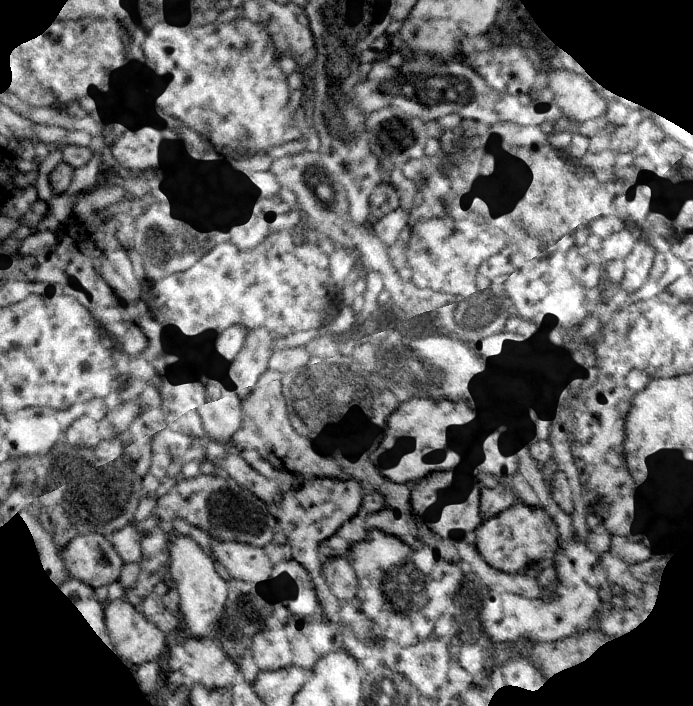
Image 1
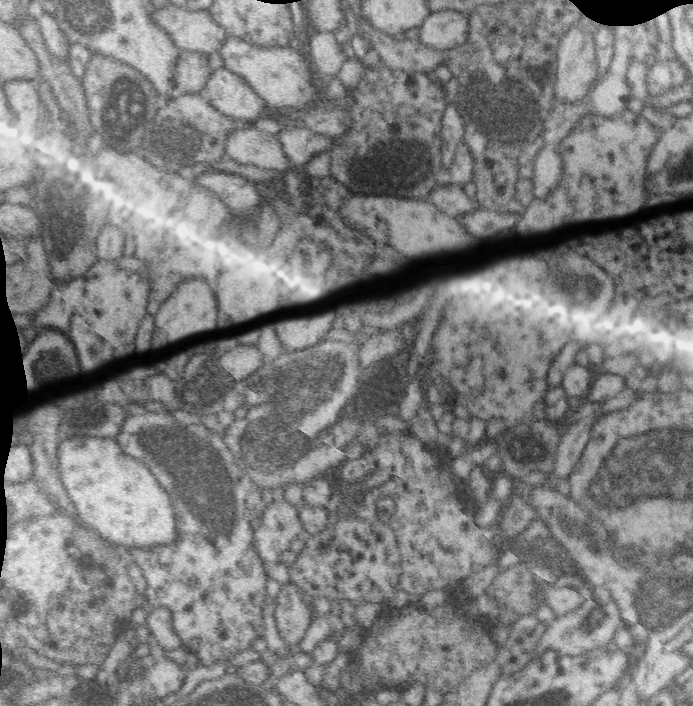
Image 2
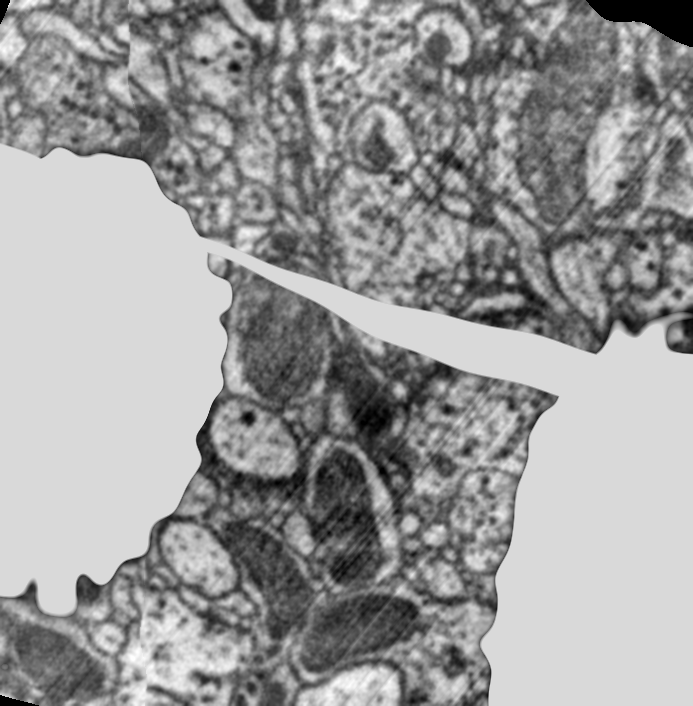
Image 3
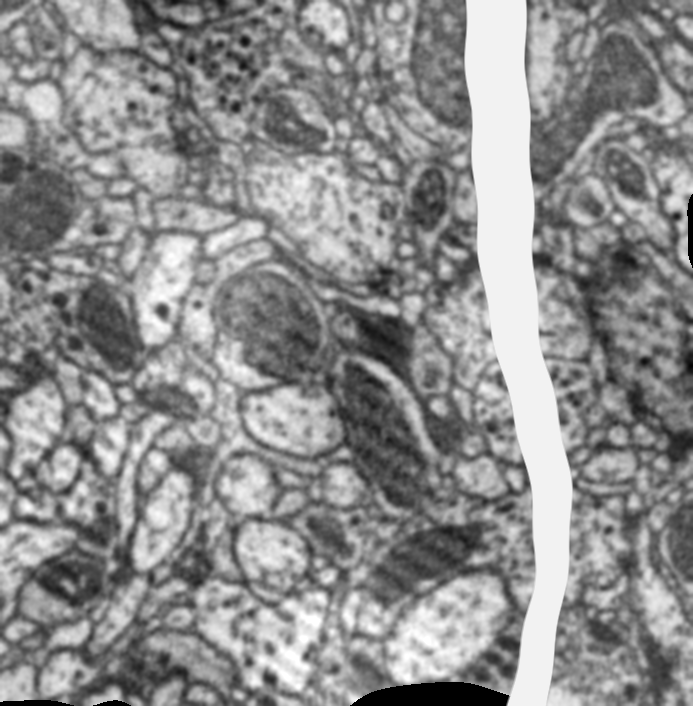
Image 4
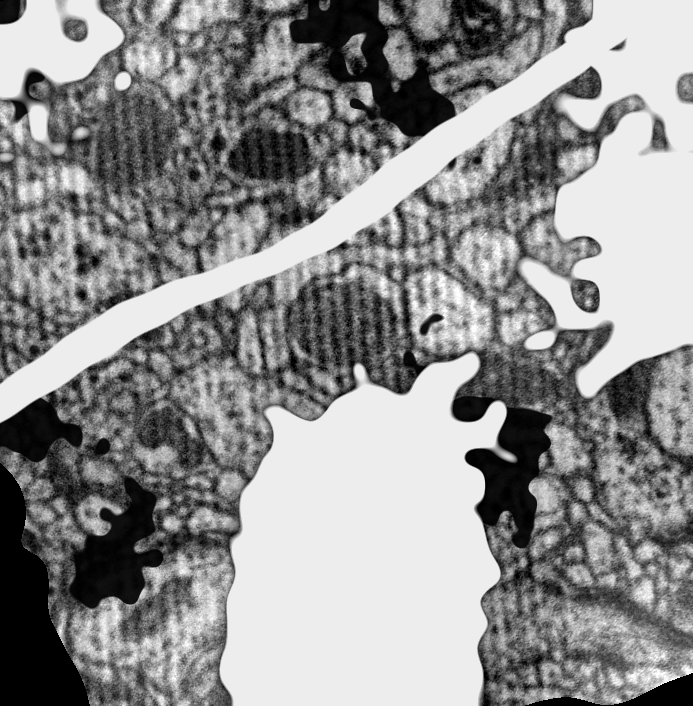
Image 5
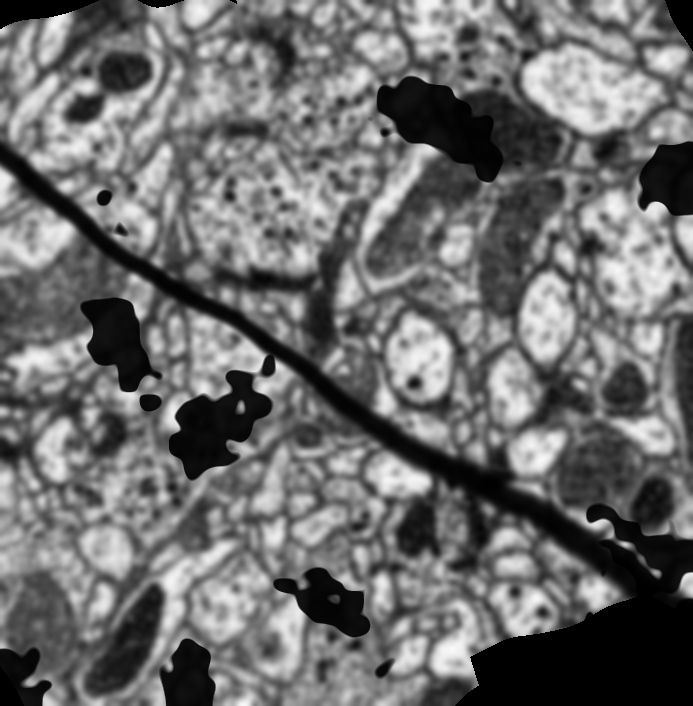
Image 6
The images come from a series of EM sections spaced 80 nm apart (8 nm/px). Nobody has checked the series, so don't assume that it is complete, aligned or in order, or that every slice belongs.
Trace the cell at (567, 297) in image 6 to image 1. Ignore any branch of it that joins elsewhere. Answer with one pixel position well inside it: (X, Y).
(521, 539)

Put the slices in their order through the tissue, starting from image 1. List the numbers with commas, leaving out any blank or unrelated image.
1, 5, 4, 2, 3, 6

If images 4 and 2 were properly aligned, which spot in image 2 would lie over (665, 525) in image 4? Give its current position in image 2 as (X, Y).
(237, 683)

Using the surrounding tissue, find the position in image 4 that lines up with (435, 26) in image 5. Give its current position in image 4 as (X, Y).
(75, 537)

